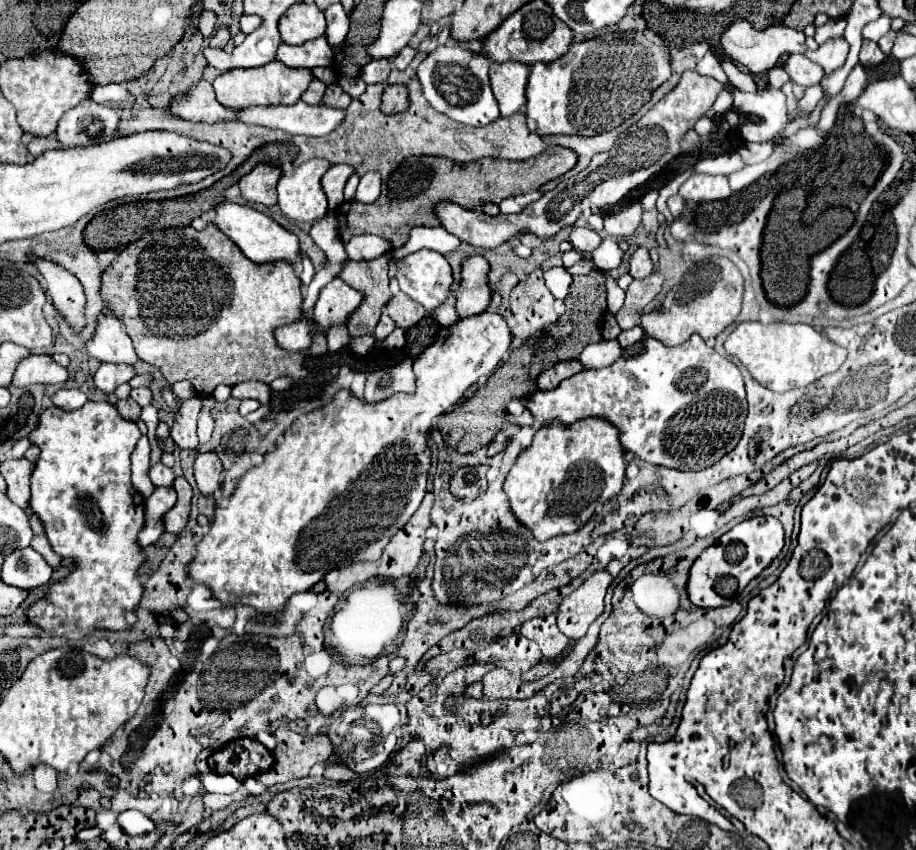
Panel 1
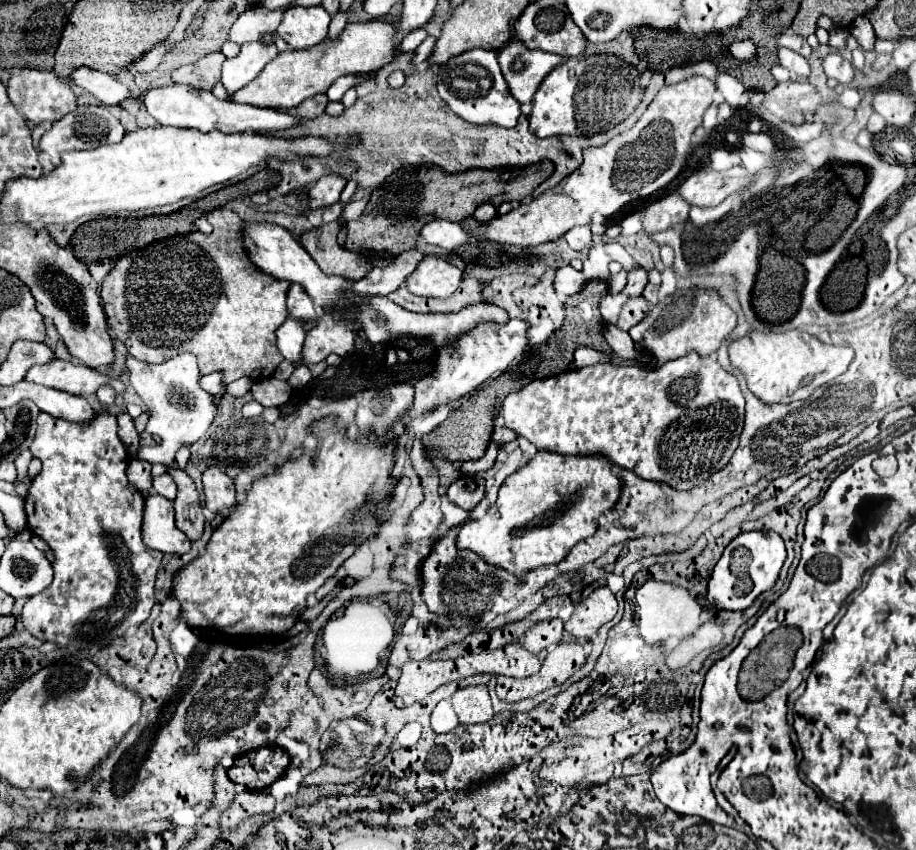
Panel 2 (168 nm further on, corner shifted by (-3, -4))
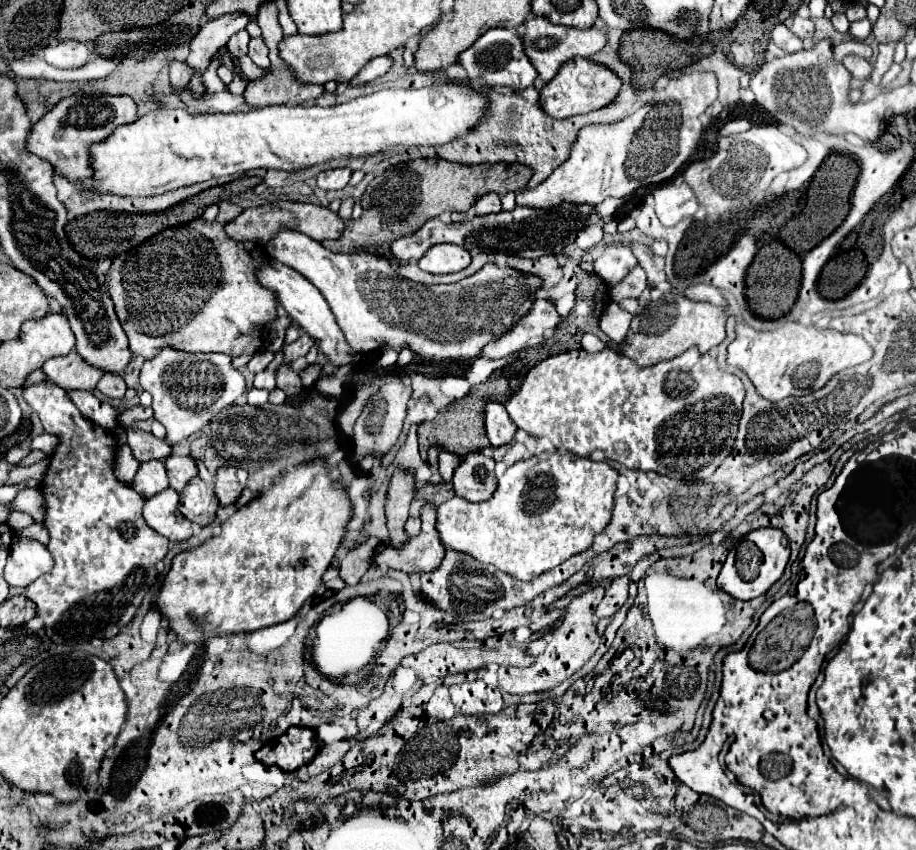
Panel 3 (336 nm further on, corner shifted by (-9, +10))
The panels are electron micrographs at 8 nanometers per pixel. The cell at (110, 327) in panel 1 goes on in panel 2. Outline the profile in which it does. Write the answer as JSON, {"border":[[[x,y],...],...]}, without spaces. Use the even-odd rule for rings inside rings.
{"border":[[[183,352],[171,358],[169,362],[161,362],[161,364],[145,364],[129,356],[127,372],[131,374],[133,390],[141,396],[143,404],[147,406],[147,414],[149,414],[147,430],[161,438],[159,446],[139,446],[135,459],[173,464],[177,450],[181,446],[195,444],[207,432],[207,428],[213,424],[217,416],[215,398],[199,386],[201,374],[195,356],[191,352]]]}

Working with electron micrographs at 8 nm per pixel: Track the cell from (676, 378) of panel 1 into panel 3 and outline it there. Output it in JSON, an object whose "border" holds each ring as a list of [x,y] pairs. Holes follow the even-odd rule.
{"border":[[[689,348],[687,352],[683,352],[677,358],[671,360],[663,360],[653,364],[651,368],[643,368],[637,366],[631,358],[621,356],[613,350],[601,350],[595,354],[589,354],[585,350],[571,350],[565,354],[557,354],[553,358],[547,358],[543,362],[539,362],[535,368],[531,368],[523,380],[523,384],[519,386],[519,390],[507,400],[505,408],[511,416],[511,420],[527,430],[531,436],[545,436],[549,438],[557,448],[565,448],[577,456],[591,456],[591,452],[595,450],[603,450],[607,460],[615,460],[627,468],[633,470],[653,470],[657,474],[665,474],[669,478],[677,478],[677,480],[707,480],[717,468],[719,464],[731,454],[731,448],[735,444],[735,436],[737,436],[737,424],[739,424],[739,416],[741,416],[741,402],[745,398],[745,388],[743,382],[739,380],[739,376],[723,372],[717,364],[717,360],[711,354],[701,354],[697,348]]]}

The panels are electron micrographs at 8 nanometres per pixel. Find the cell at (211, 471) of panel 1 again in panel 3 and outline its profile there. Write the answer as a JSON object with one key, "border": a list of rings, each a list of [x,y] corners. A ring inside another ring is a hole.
{"border":[[[221,466],[217,470],[217,484],[215,494],[221,506],[231,506],[243,492],[247,484],[247,470],[237,466]]]}

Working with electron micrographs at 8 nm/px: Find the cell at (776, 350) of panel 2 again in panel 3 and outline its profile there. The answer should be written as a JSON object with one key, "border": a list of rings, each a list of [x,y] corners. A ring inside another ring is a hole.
{"border":[[[785,322],[775,330],[737,328],[737,338],[729,344],[727,362],[741,368],[755,384],[757,392],[767,400],[781,400],[787,396],[805,396],[827,384],[827,380],[855,364],[871,358],[869,344],[857,334],[843,334],[837,330],[821,330],[803,326],[799,322]]]}

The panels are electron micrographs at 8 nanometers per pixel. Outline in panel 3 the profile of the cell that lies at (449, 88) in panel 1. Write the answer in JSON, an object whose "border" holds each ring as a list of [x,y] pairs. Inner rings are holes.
{"border":[[[491,28],[487,30],[473,46],[469,46],[465,52],[459,54],[457,64],[465,70],[467,80],[481,80],[487,88],[511,88],[513,92],[521,92],[529,86],[533,86],[537,72],[529,64],[529,58],[525,56],[521,48],[521,40],[517,36],[517,30],[505,30],[505,28]]]}

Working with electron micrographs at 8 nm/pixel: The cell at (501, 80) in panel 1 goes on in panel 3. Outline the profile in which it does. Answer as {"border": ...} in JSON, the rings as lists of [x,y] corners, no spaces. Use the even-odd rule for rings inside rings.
{"border":[[[533,18],[533,20],[527,20],[521,28],[519,28],[519,36],[523,40],[523,50],[527,54],[527,58],[531,60],[531,64],[537,68],[537,74],[541,76],[541,80],[549,82],[557,70],[561,68],[563,62],[571,60],[571,58],[591,58],[595,52],[599,52],[605,42],[607,42],[607,36],[603,30],[599,28],[589,28],[589,30],[577,30],[577,28],[561,28],[561,26],[555,26],[555,24],[549,24],[549,20],[545,18]]]}

